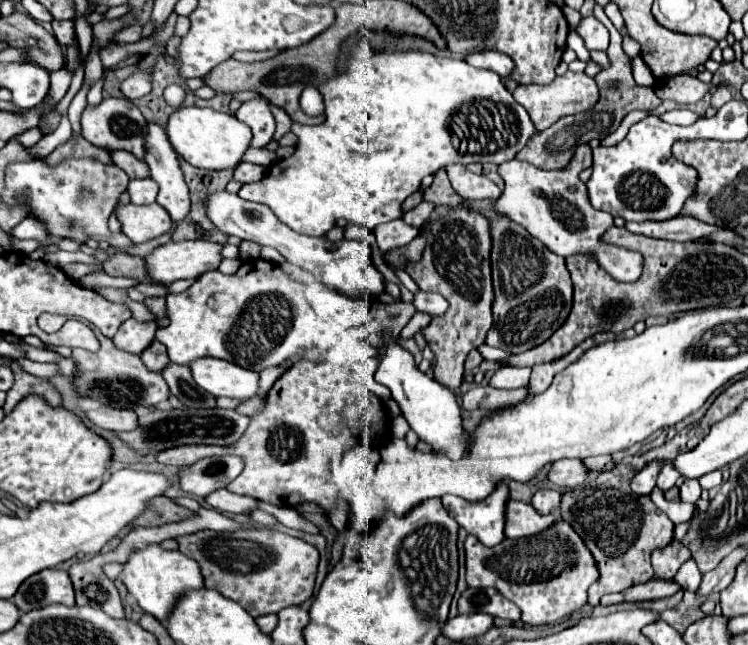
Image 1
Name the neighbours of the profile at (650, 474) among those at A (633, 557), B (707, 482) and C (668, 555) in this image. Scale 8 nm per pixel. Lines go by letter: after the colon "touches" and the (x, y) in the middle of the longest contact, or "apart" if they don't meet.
A: touches (636, 473)
B: apart
C: apart

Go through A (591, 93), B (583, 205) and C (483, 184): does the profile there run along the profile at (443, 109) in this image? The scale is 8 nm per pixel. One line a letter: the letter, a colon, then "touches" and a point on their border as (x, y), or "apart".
A: touches (526, 111)
B: touches (507, 161)
C: touches (452, 163)

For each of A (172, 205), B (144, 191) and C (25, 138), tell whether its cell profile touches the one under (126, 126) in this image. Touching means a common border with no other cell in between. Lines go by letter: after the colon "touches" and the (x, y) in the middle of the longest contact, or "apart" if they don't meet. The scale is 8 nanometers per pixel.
A: touches (143, 140)
B: apart
C: apart

